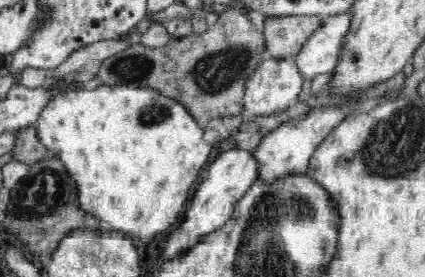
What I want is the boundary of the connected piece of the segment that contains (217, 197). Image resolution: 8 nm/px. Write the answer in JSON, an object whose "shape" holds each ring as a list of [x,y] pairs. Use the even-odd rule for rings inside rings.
{"shape":[[[232,148],[222,152],[208,168],[206,180],[196,190],[194,198],[189,203],[185,218],[180,226],[168,236],[160,255],[160,260],[176,258],[178,254],[194,246],[202,235],[221,227],[234,212],[235,205],[240,198],[255,184],[261,171],[261,162],[257,160],[255,152],[244,148]]]}

